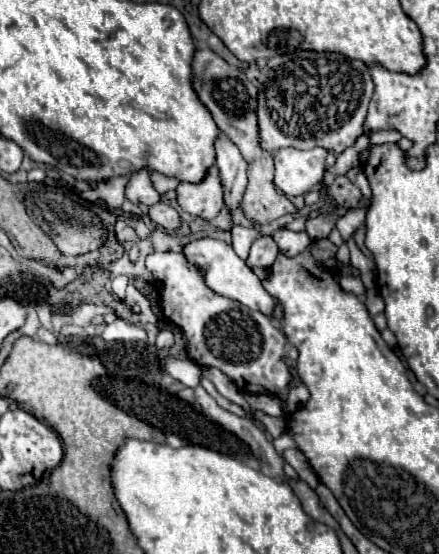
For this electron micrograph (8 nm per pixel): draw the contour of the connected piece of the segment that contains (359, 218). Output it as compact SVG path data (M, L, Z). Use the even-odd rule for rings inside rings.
M369 199L366 206L355 211L347 211L344 216L336 213L339 216L337 220L336 228L341 234L341 237L345 242L351 238L353 232L360 226L365 225L366 214L370 205L371 199Z

